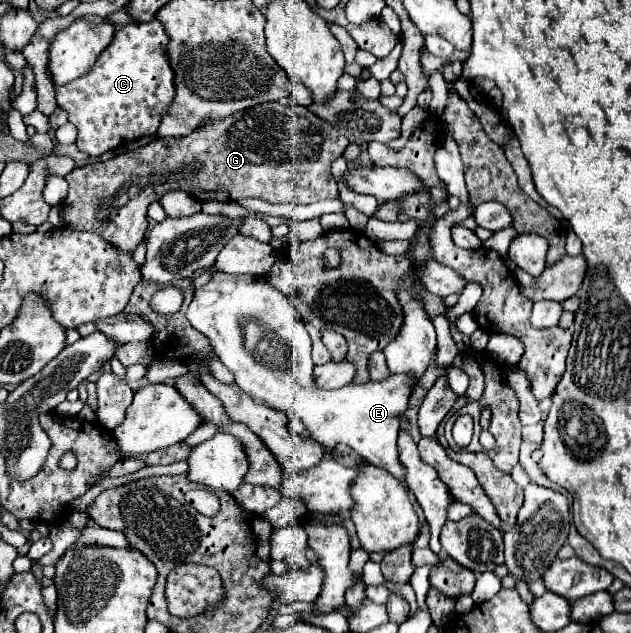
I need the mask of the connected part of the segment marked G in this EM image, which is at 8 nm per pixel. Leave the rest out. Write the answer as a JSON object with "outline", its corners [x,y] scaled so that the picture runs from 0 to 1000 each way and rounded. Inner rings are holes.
{"outline":[[[442,161],[407,164],[401,171],[372,177],[369,183],[341,190],[331,199],[312,202],[300,215],[252,218],[179,253],[144,256],[132,265],[119,265],[103,278],[109,306],[103,322],[97,322],[100,354],[122,365],[147,363],[192,398],[214,398],[230,376],[233,325],[274,300],[296,303],[319,319],[360,319],[398,310],[433,322],[493,322],[515,313],[534,313],[525,259],[547,240],[550,227],[553,221],[540,215],[531,199],[512,193],[480,167],[452,167]]]}

